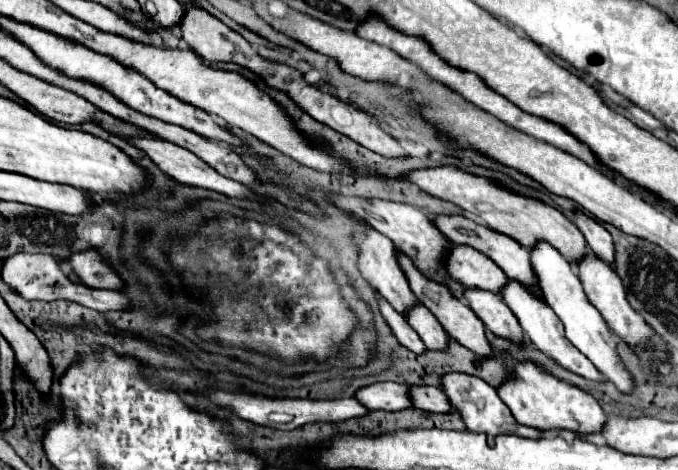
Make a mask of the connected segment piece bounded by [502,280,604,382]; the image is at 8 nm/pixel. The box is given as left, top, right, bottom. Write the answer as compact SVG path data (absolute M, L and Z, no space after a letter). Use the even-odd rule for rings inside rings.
M508 280L508 284L504 286L504 290L502 290L502 300L506 302L506 306L516 314L516 318L520 320L520 326L524 328L524 332L526 332L526 338L540 350L540 352L544 352L550 360L554 360L558 366L562 366L562 368L566 368L566 370L570 370L570 372L574 372L574 374L578 374L578 376L582 376L582 378L588 378L588 380L594 380L594 382L602 382L604 378L600 376L600 372L590 364L590 360L584 356L584 354L580 354L570 342L568 342L568 338L564 336L564 326L560 324L560 320L558 320L558 316L552 312L552 308L544 302L544 300L540 300L540 298L536 298L534 294L530 294L520 282L516 282L516 280Z

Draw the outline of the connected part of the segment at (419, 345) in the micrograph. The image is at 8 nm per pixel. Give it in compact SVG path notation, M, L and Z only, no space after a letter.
M378 296L378 300L380 300L380 310L382 310L382 316L386 318L386 322L388 322L388 326L392 328L392 332L396 334L396 338L398 338L398 342L402 344L402 346L406 346L408 350L412 350L414 354L424 354L426 352L426 348L424 348L424 342L420 340L420 336L414 332L414 328L382 298L382 296Z

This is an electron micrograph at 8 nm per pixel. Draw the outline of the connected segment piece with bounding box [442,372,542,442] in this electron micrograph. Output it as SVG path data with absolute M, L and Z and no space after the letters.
M452 372L442 378L442 384L444 384L446 396L450 398L452 408L456 408L462 414L466 428L472 432L486 434L490 442L500 434L514 434L514 436L528 436L528 438L542 436L542 432L536 428L516 424L516 420L512 420L512 412L508 412L508 406L500 400L500 396L496 396L496 390L490 384L486 384L482 378L462 374L462 372Z

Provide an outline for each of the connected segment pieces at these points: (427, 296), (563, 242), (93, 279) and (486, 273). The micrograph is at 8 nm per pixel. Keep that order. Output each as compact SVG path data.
M398 252L398 262L400 262L402 270L406 272L408 282L410 282L410 288L414 290L414 294L418 296L418 300L436 316L436 320L440 320L440 324L442 324L442 328L448 332L448 336L454 338L454 340L456 340L458 344L462 344L464 348L472 350L474 354L478 354L478 356L482 356L482 358L492 358L494 352L492 352L492 348L490 348L490 342L486 340L486 330L484 330L482 320L476 318L476 314L474 314L462 300L456 300L456 298L450 294L450 290L448 290L446 286L428 280L428 278L412 264L412 260L410 260L408 256L402 256L402 254Z
M438 166L438 168L416 170L408 176L408 180L420 186L422 190L426 190L428 194L460 206L466 216L474 220L478 216L478 220L484 226L496 232L502 232L506 236L512 236L518 244L524 244L528 250L532 250L532 244L536 244L536 240L544 240L552 244L570 264L576 264L578 260L582 260L588 254L588 244L586 244L584 234L560 210L546 206L538 200L518 196L506 188L500 188L496 182L492 184L492 180L488 178L466 174L454 166Z
M96 250L78 252L76 256L72 254L70 266L74 268L74 272L82 278L86 286L108 288L108 290L122 288L122 280L118 278L118 274L112 270L108 262L104 264L104 260L100 260L100 254L96 254Z
M454 246L450 250L446 272L466 288L488 290L494 294L500 294L500 284L508 280L506 274L488 256L470 246Z

